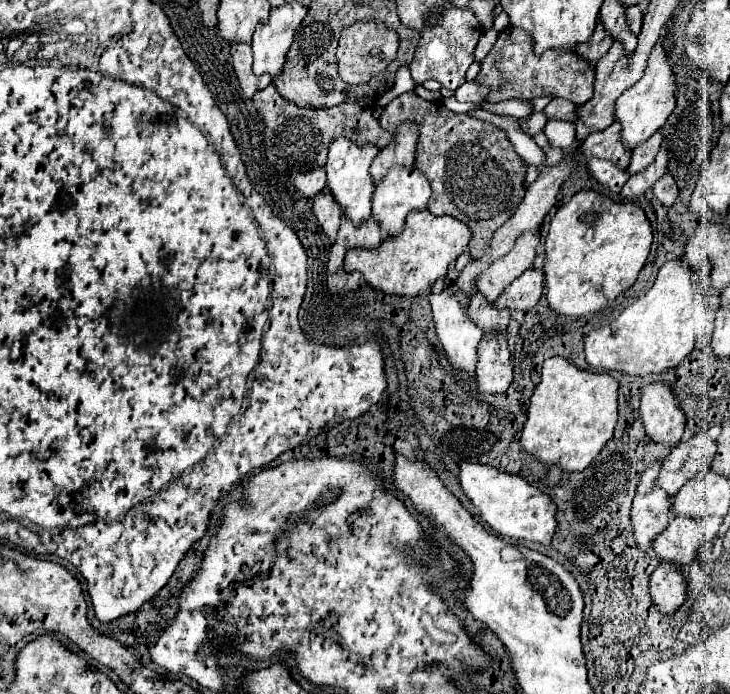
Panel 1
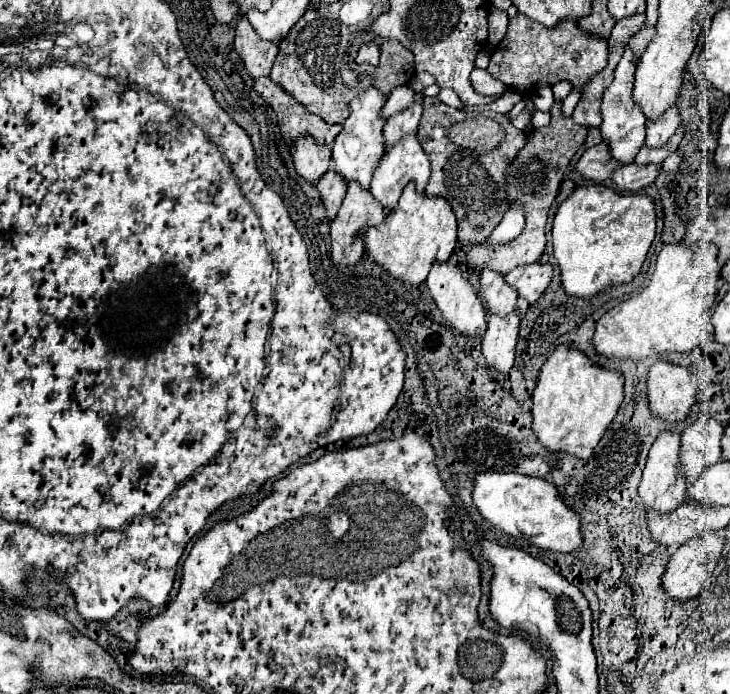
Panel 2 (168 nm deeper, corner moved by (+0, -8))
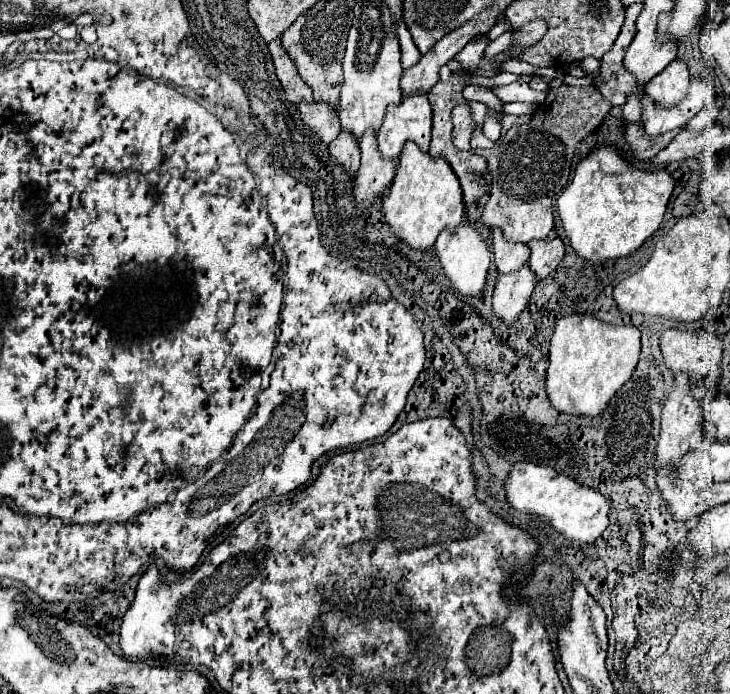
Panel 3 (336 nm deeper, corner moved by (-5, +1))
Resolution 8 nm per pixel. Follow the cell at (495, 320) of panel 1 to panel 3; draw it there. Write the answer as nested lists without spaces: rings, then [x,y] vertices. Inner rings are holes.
[[[500,228],[492,232],[492,240],[494,240],[494,260],[500,274],[510,274],[510,270],[518,270],[518,266],[524,266],[528,262],[530,258],[528,244],[508,242]]]

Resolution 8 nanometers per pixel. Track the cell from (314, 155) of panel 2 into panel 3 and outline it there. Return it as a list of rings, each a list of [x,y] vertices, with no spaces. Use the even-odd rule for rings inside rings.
[[[302,102],[298,108],[302,112],[304,124],[320,136],[322,146],[328,146],[340,134],[342,126],[336,106],[330,106],[328,102]]]

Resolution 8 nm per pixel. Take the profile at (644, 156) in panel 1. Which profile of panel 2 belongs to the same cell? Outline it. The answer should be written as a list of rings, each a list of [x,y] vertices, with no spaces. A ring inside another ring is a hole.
[[[671,107],[669,111],[665,111],[665,115],[661,115],[661,119],[649,123],[647,127],[647,137],[645,137],[645,147],[655,149],[655,147],[663,147],[669,137],[677,131],[681,119],[679,119],[679,111],[677,107]]]

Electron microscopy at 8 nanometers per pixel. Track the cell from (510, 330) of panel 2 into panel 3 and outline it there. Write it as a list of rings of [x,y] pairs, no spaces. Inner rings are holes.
[[[528,262],[516,272],[500,274],[496,288],[494,288],[494,296],[492,296],[496,316],[502,318],[506,324],[516,322],[516,318],[528,304],[528,298],[534,286],[536,286],[536,278]]]

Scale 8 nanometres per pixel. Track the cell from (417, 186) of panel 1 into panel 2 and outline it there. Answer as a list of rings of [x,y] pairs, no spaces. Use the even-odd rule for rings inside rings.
[[[405,137],[401,139],[401,143],[397,143],[393,147],[393,151],[387,151],[383,157],[381,157],[381,165],[377,167],[375,175],[373,175],[373,181],[371,181],[371,195],[383,205],[383,209],[387,213],[391,213],[395,207],[397,207],[397,201],[401,197],[401,191],[407,183],[415,183],[417,187],[417,193],[423,195],[425,193],[425,185],[429,181],[429,175],[431,175],[431,167],[429,167],[429,159],[427,155],[423,153],[417,137]]]

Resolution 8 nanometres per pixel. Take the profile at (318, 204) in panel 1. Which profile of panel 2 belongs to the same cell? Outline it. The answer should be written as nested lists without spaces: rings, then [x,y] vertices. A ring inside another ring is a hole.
[[[329,171],[317,181],[317,191],[319,191],[321,201],[325,205],[327,221],[333,221],[341,203],[343,203],[343,199],[345,199],[347,183],[343,179],[337,179],[337,175],[333,175],[333,171]]]

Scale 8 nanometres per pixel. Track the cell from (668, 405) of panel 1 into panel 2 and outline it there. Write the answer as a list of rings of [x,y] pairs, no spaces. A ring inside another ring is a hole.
[[[667,361],[653,363],[647,377],[649,411],[657,419],[683,423],[699,389],[699,377],[687,367],[675,367]]]

